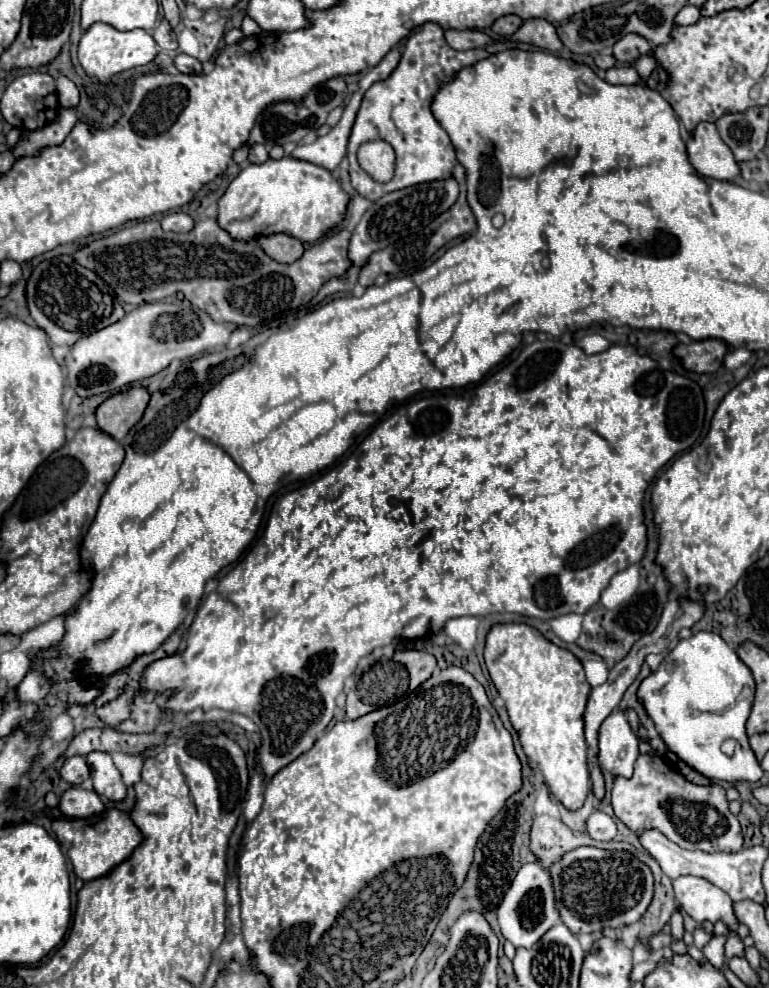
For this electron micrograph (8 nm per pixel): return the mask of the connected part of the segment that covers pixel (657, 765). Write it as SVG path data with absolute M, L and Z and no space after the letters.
M641 754L631 778L615 778L611 796L615 816L637 836L655 828L687 850L739 852L743 848L741 826L737 816L729 812L725 790L719 784L699 786L689 782L683 774L673 772L657 754Z

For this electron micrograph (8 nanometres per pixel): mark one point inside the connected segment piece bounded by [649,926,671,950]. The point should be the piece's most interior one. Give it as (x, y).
(661, 940)

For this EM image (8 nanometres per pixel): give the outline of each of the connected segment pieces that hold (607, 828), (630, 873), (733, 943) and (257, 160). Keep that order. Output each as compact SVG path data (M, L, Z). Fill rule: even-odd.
M593 812L587 820L587 832L591 834L593 840L603 840L609 842L617 836L617 824L611 816L605 812Z
M581 846L565 852L549 866L555 890L555 906L573 934L595 934L605 928L621 928L639 922L653 898L651 870L627 852L607 852Z
M731 932L729 938L727 938L727 942L725 942L725 956L727 956L727 958L743 956L743 948L745 948L745 946L743 946L741 938L737 938L737 934Z
M253 144L251 146L251 152L249 152L249 162L253 164L263 164L269 160L269 152L265 150L263 144Z

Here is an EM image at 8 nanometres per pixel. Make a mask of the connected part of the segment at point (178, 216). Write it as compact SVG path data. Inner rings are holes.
M175 212L175 214L169 214L161 220L161 226L169 232L191 232L195 228L195 222L189 214L185 212Z

